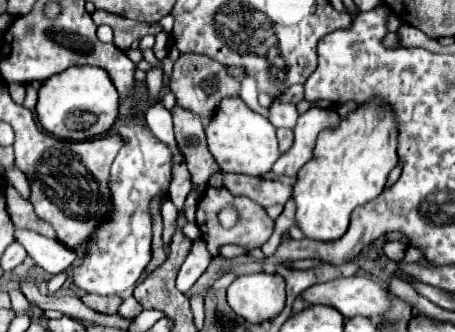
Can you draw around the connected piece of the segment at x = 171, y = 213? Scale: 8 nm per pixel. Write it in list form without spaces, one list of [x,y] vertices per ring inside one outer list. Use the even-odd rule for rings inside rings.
[[[166,199],[162,203],[162,221],[164,221],[164,231],[162,231],[162,243],[164,243],[164,251],[168,249],[170,241],[172,241],[172,235],[176,231],[176,217],[178,217],[178,211],[176,207],[172,205],[170,199]]]

